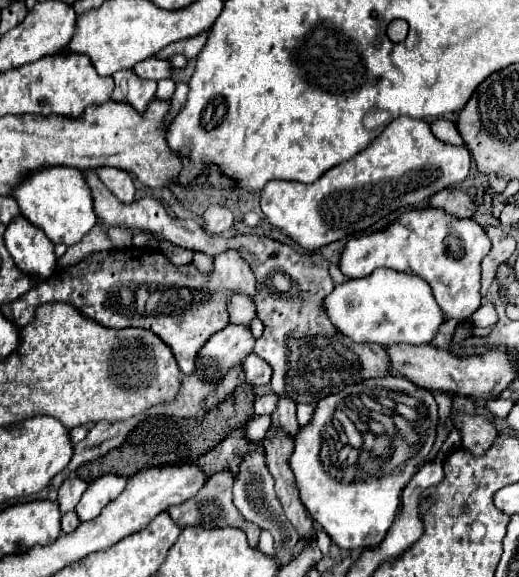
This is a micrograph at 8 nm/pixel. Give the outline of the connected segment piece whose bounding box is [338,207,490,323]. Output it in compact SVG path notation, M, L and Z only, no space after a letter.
M426 207L402 213L384 231L350 239L338 265L348 279L366 277L378 267L418 275L432 287L444 319L456 319L462 323L468 321L482 303L480 261L488 255L488 251L490 239L474 219L456 219L440 209Z

